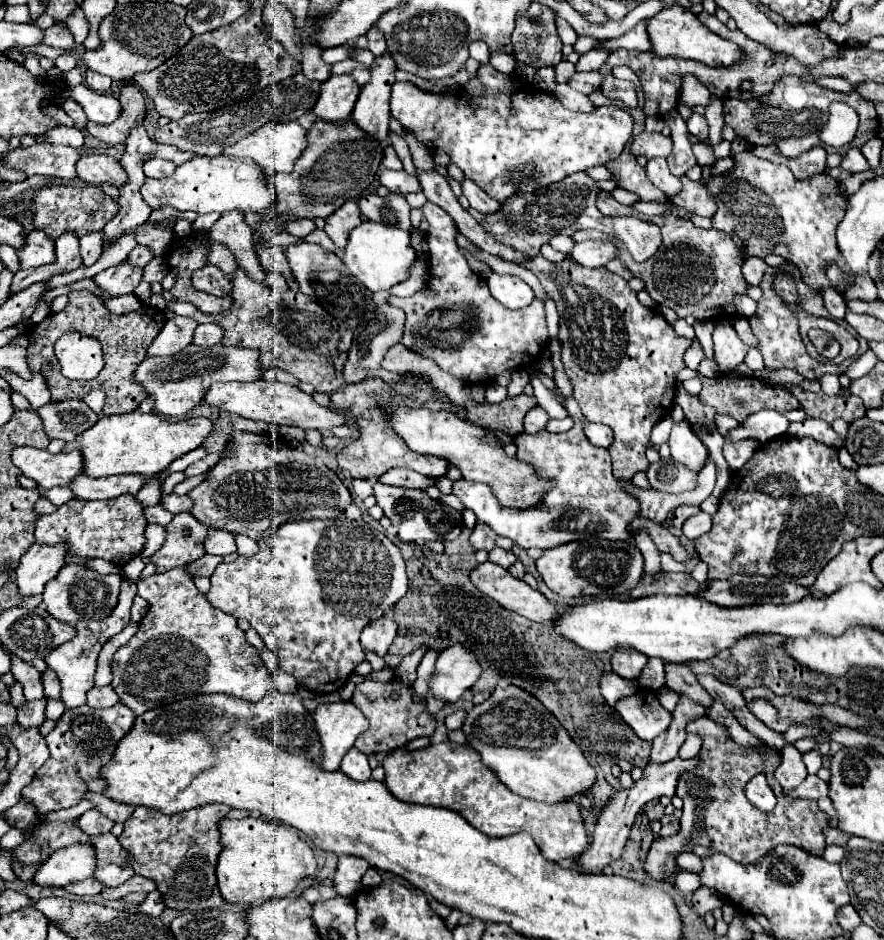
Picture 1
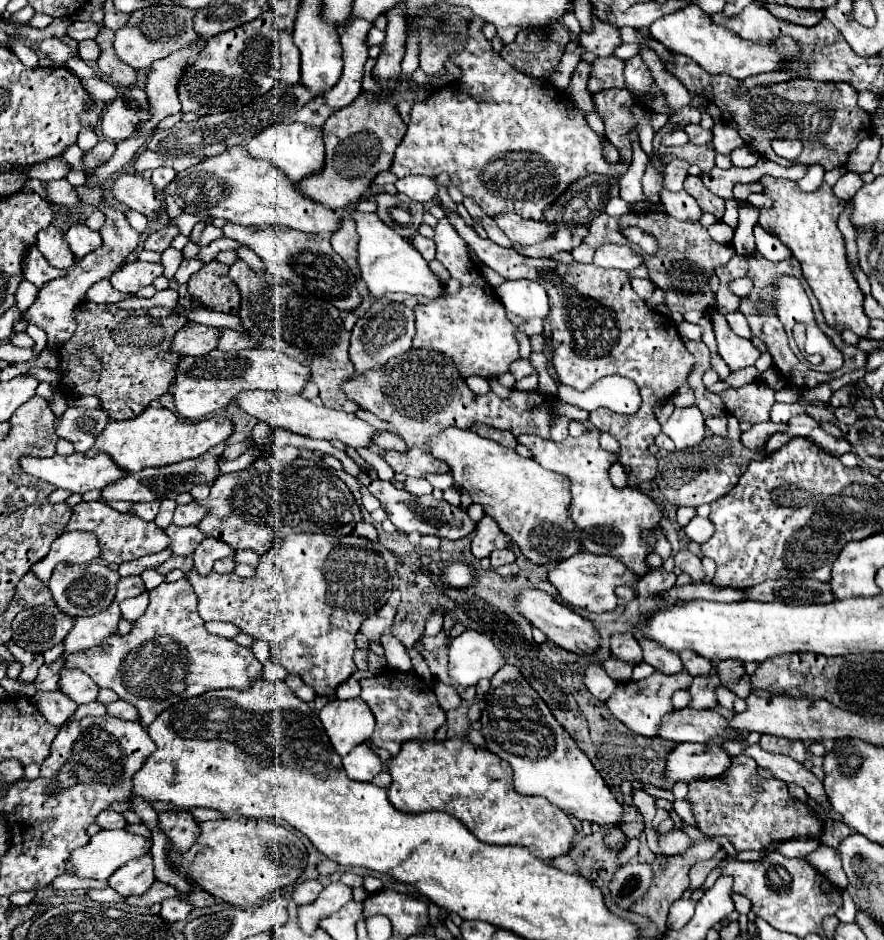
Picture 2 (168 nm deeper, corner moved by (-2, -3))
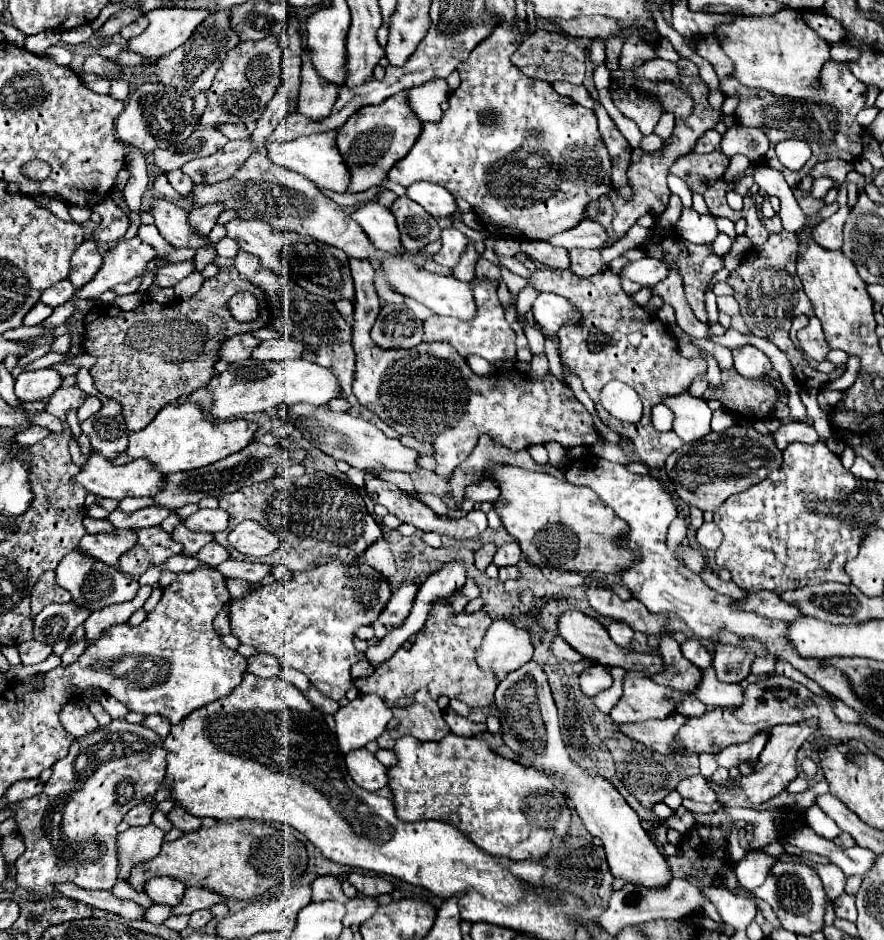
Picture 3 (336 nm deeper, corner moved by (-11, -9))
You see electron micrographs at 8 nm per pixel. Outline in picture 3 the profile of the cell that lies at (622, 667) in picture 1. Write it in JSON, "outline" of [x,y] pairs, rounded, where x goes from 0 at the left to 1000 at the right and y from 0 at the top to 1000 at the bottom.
{"outline":[[[693,661],[689,667],[687,667],[687,671],[689,671],[689,676],[691,676],[691,680],[698,684],[698,686],[702,686],[702,688],[714,688],[714,682],[716,682],[716,669],[709,665],[709,663],[705,663],[705,661]]]}

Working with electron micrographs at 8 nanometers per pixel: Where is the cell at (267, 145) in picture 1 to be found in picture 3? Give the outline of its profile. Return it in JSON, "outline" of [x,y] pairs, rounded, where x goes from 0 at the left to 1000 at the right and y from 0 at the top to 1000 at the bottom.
{"outline":[[[379,139],[338,146],[338,148],[327,150],[327,152],[313,152],[311,150],[311,152],[302,154],[302,163],[304,163],[304,169],[309,173],[345,186],[361,201],[374,201],[374,203],[381,203],[381,205],[390,205],[393,203],[395,184],[393,184],[393,178],[388,176],[388,169],[386,169],[381,152],[379,152]]]}

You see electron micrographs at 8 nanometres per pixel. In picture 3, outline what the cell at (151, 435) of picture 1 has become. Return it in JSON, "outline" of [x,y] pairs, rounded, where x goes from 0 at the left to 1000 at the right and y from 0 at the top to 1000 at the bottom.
{"outline":[[[205,429],[184,433],[175,446],[160,459],[150,459],[146,463],[146,476],[126,488],[126,493],[146,493],[150,488],[166,488],[178,501],[198,503],[198,501],[216,501],[255,488],[261,482],[273,480],[279,471],[284,471],[291,450],[282,450],[275,446],[264,448],[245,448],[227,437],[225,431]]]}

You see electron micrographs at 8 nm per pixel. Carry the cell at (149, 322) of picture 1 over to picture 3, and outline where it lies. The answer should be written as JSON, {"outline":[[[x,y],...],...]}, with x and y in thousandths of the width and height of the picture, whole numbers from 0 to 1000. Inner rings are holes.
{"outline":[[[252,284],[243,295],[232,297],[227,307],[209,320],[184,324],[166,320],[148,331],[110,322],[96,335],[96,359],[92,369],[110,382],[103,390],[110,416],[139,433],[139,446],[146,459],[157,459],[166,454],[187,431],[239,405],[243,399],[241,388],[245,384],[245,369],[252,361],[300,348],[302,341],[304,335],[295,307],[273,297],[266,284]],[[275,310],[293,316],[295,324],[295,335],[282,344],[268,341],[257,324],[266,312]]]}

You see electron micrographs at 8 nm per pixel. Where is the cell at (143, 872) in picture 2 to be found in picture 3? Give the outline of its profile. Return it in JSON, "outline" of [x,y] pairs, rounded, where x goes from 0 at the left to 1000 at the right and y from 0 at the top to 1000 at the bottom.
{"outline":[[[175,933],[175,935],[169,935],[166,941],[162,941],[162,950],[171,954],[173,961],[182,961],[191,965],[202,961],[209,946],[212,944],[196,933]]]}

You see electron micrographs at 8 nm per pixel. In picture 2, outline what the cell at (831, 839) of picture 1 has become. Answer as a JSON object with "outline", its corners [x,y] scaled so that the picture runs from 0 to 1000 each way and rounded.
{"outline":[[[934,873],[932,876],[932,884],[928,888],[928,897],[937,899],[937,901],[946,901],[955,890],[962,888],[962,880],[950,876],[950,873]]]}

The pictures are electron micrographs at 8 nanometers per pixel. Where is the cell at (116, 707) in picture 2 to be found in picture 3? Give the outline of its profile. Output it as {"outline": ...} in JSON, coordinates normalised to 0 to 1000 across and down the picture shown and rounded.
{"outline":[[[166,761],[162,767],[160,767],[160,771],[164,771],[164,773],[169,773],[169,776],[173,776],[178,782],[182,782],[182,784],[187,784],[189,780],[191,780],[191,776],[193,776],[193,771],[191,771],[191,767],[189,765],[184,765],[182,761]]]}

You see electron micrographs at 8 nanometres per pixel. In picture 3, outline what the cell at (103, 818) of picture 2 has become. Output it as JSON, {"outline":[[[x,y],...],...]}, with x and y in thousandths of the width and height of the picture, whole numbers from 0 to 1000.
{"outline":[[[160,854],[157,859],[150,859],[144,865],[144,869],[139,869],[139,873],[146,878],[166,878],[171,873],[171,865],[173,865],[173,854]]]}

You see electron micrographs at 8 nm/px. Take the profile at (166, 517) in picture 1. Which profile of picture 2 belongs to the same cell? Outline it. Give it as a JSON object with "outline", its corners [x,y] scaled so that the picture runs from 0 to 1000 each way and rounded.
{"outline":[[[172,533],[172,535],[158,535],[158,537],[149,537],[147,546],[163,552],[163,554],[174,554],[176,546],[179,546],[179,539],[181,535],[179,533]]]}

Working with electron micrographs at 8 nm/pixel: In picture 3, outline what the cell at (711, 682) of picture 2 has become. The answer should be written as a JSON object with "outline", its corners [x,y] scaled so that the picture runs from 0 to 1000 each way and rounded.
{"outline":[[[818,686],[807,697],[807,710],[811,714],[811,722],[820,727],[838,727],[845,722],[850,705],[854,697],[845,697],[843,690]]]}

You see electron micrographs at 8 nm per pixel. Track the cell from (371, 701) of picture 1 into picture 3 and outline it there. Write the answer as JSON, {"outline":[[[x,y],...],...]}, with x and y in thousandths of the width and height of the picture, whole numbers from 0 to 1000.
{"outline":[[[503,637],[494,639],[485,650],[481,667],[472,673],[472,682],[463,693],[451,690],[442,701],[431,705],[417,722],[404,722],[402,731],[408,737],[429,739],[438,752],[442,752],[449,773],[436,778],[426,790],[431,797],[445,797],[449,784],[467,782],[474,788],[499,788],[508,780],[508,771],[501,765],[501,756],[494,752],[494,744],[506,740],[528,748],[531,752],[545,753],[558,748],[562,720],[544,714],[535,699],[542,688],[555,656],[551,652],[526,652],[512,654]]]}

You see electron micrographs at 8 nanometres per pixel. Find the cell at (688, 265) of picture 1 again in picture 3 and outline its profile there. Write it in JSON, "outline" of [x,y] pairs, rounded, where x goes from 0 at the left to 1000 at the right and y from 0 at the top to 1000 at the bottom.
{"outline":[[[736,250],[732,252],[732,256],[725,261],[725,267],[732,273],[741,273],[748,276],[755,286],[766,286],[768,293],[773,295],[773,305],[775,305],[775,316],[786,333],[786,337],[795,344],[800,344],[800,331],[798,331],[798,305],[802,303],[804,295],[818,286],[818,273],[807,269],[804,261],[784,261],[777,259],[775,254],[757,254],[757,252],[745,252],[745,250]]]}

